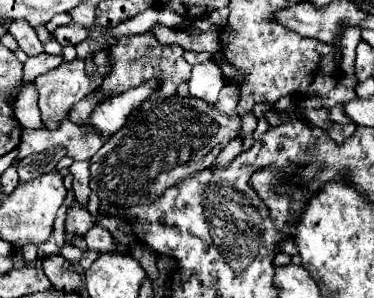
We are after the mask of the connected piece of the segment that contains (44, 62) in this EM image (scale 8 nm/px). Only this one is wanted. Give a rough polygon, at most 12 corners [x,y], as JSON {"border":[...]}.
{"border":[[40,53],[24,63],[22,87],[62,65],[62,55]]}

